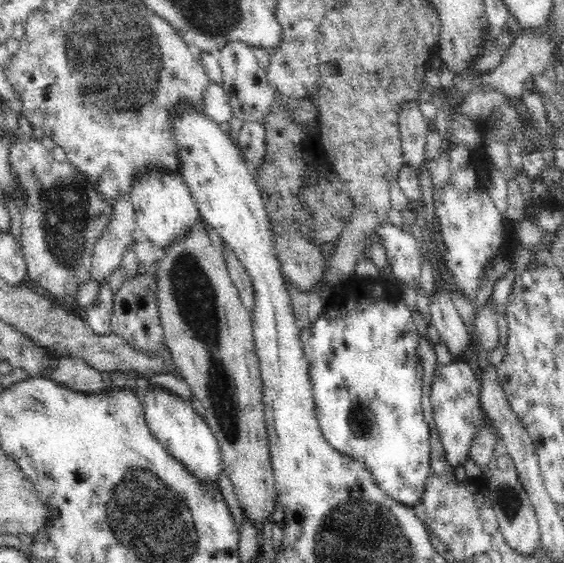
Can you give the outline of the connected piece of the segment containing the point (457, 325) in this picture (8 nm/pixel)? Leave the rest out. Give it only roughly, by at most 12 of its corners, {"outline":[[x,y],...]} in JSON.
{"outline":[[445,290],[434,292],[432,324],[454,361],[462,360],[469,331]]}

